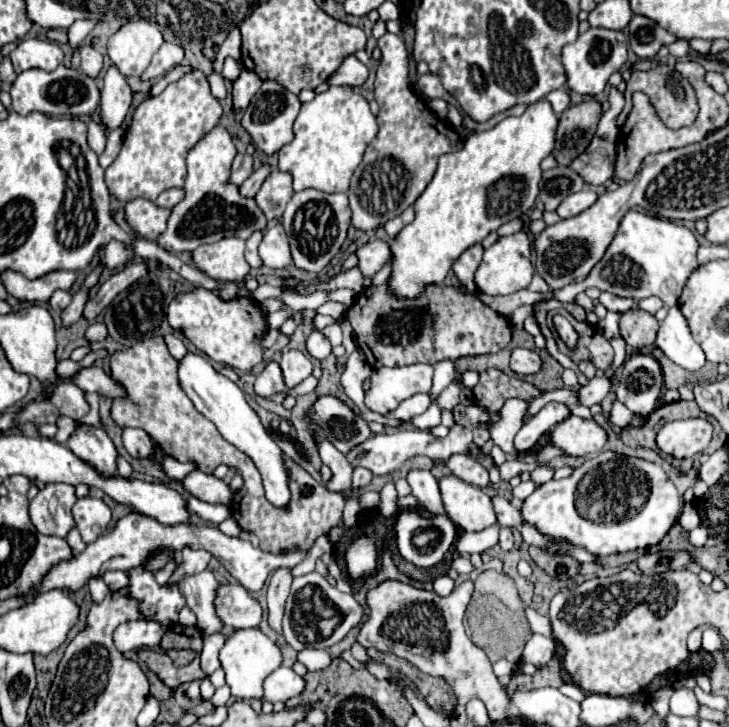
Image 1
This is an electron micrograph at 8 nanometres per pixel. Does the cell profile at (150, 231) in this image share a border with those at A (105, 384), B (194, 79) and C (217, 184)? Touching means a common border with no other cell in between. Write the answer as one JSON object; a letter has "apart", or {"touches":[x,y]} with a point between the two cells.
{"A":"apart","B":{"touches":[140,198]},"C":{"touches":[166,227]}}

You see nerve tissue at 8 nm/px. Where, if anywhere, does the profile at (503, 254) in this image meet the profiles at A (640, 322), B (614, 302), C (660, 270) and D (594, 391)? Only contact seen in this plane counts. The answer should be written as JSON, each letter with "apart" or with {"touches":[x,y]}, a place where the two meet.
{"A":"apart","B":"apart","C":{"touches":[503,294]},"D":"apart"}

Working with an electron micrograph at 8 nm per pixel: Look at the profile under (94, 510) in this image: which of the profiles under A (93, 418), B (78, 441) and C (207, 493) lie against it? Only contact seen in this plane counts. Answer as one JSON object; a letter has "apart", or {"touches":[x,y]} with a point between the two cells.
{"A":"apart","B":"apart","C":"apart"}

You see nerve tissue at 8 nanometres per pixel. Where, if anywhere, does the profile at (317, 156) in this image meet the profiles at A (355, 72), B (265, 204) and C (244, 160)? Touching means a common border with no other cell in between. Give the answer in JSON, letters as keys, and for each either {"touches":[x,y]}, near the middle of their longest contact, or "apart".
{"A":{"touches":[344,85]},"B":{"touches":[291,177]},"C":"apart"}

